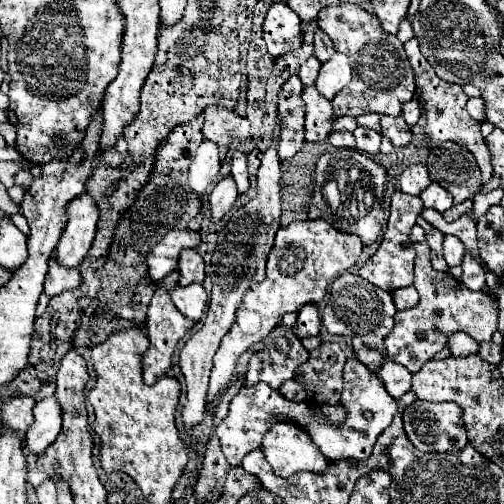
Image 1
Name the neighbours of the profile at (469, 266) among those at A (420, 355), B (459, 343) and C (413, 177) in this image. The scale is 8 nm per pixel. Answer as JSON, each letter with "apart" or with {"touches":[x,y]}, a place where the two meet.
{"A":{"touches":[469,288]},"B":"apart","C":"apart"}

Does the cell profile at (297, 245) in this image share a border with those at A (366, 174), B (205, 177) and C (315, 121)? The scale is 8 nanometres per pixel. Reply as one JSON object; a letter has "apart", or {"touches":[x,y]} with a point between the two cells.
{"A":{"touches":[338,229]},"B":"apart","C":"apart"}

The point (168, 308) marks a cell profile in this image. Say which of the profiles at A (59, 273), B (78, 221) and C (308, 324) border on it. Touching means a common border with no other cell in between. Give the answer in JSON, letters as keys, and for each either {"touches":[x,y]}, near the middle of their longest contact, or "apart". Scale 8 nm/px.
{"A":"apart","B":"apart","C":"apart"}

